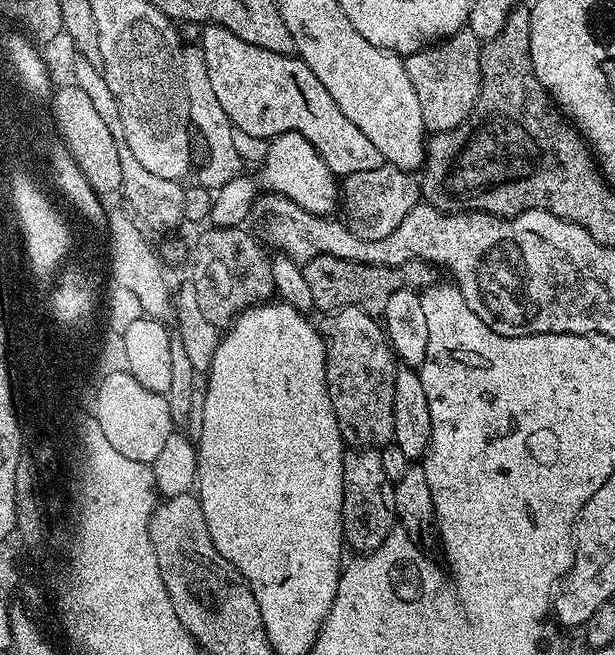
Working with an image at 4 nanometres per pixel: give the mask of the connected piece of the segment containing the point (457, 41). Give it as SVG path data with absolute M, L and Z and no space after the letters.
M465 26L453 36L403 57L406 78L410 78L414 94L418 94L422 122L429 133L454 130L474 110L482 78L481 47L480 37Z

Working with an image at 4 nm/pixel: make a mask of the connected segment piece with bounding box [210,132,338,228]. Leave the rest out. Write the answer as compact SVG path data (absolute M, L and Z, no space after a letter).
M297 132L278 134L271 137L268 146L268 153L265 154L264 161L260 164L260 173L256 176L257 181L252 176L241 174L234 177L226 186L215 189L212 197L212 214L210 217L211 223L215 227L235 228L243 225L249 219L252 204L255 202L256 197L261 195L262 189L265 193L277 192L279 196L290 198L298 206L302 206L302 210L310 210L310 214L331 217L335 213L332 211L337 211L338 178L332 173L330 166L326 166L326 162L318 154L318 150L314 150L314 146L310 142L306 142L306 138L302 138L302 134L298 134Z

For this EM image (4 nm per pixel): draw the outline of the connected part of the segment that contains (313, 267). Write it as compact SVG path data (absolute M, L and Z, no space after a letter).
M319 256L307 261L303 265L303 269L306 283L310 286L313 305L317 309L321 308L321 313L324 314L335 312L337 308L361 308L366 314L380 318L384 315L390 294L394 294L403 288L415 288L417 290L431 288L438 280L437 269L431 264L425 264L422 260L412 260L409 264L401 264L398 268L379 268L373 264L359 264L356 260Z

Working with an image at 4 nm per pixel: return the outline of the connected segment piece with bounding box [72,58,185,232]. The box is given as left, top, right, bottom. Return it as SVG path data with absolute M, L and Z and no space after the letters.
M79 58L73 60L72 68L76 71L75 87L86 90L86 95L89 96L94 111L102 117L102 122L106 122L118 148L118 159L122 162L122 196L128 199L129 206L127 205L127 207L130 209L131 215L145 229L153 228L156 232L174 231L179 224L185 223L182 214L182 194L185 185L179 180L158 178L158 174L146 170L138 163L138 158L134 158L133 152L130 151L130 146L126 146L126 138L122 134L122 118L118 114L118 102L114 102L114 94L110 94L110 86L106 86L103 71L97 65L85 60Z

